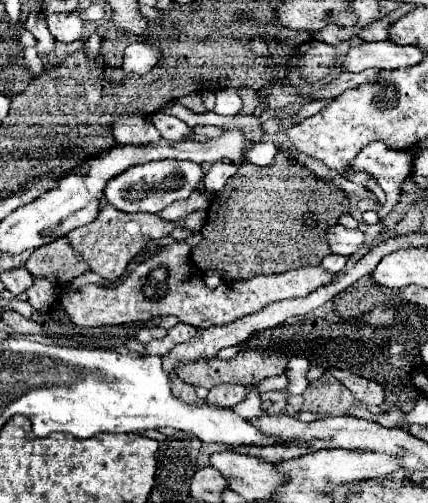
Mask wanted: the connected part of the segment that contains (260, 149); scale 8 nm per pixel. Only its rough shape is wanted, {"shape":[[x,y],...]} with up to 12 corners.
{"shape":[[255,142],[245,152],[243,162],[269,166],[277,148],[269,142]]}

